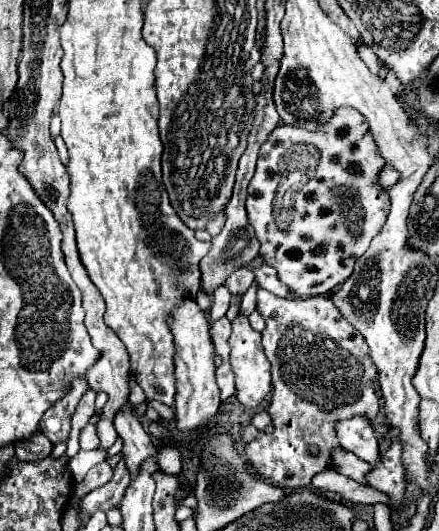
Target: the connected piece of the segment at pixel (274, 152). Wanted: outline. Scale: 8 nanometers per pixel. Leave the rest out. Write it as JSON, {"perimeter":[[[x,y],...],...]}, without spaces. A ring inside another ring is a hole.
{"perimeter":[[[353,108],[335,110],[329,124],[315,132],[279,124],[261,146],[255,176],[247,190],[247,216],[261,244],[259,254],[263,254],[265,262],[277,270],[281,282],[287,284],[297,298],[323,296],[331,292],[335,284],[345,282],[351,276],[357,258],[369,248],[369,242],[381,230],[385,214],[389,212],[389,198],[385,190],[375,186],[375,178],[383,164],[385,162],[379,158],[371,134],[367,134],[365,120]],[[351,206],[363,212],[357,232],[353,232],[347,222]]]}

